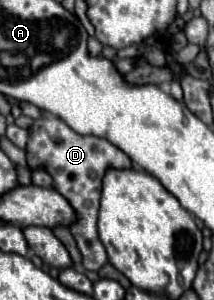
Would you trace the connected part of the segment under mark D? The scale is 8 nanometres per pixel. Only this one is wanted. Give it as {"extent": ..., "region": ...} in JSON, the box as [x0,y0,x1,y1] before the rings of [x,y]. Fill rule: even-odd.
{"extent":[26,115,132,271],"region":[[[44,115],[42,119],[34,121],[34,125],[30,127],[30,141],[26,145],[26,153],[28,153],[28,165],[32,169],[44,165],[54,179],[56,191],[62,193],[78,213],[78,221],[70,225],[70,233],[74,235],[76,245],[82,253],[82,265],[88,271],[98,271],[108,261],[106,249],[96,233],[102,177],[108,167],[124,169],[124,167],[132,167],[132,161],[106,139],[92,137],[92,135],[78,135],[62,119],[54,115]]]}

